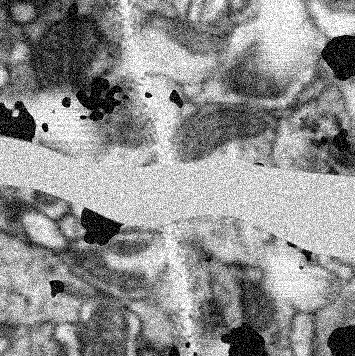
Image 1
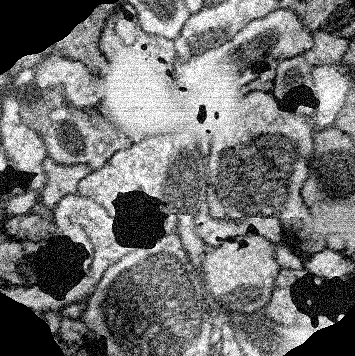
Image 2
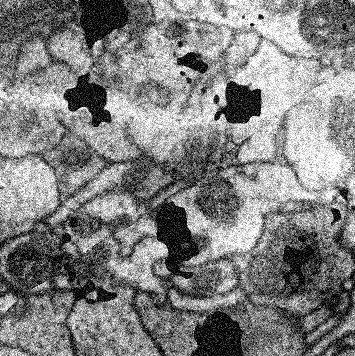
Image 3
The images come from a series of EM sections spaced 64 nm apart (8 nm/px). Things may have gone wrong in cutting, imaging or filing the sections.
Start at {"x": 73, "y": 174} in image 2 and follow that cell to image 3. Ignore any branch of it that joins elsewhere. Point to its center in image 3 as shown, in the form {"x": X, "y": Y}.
{"x": 71, "y": 44}

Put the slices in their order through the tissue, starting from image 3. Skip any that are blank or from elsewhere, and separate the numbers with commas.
3, 1, 2

